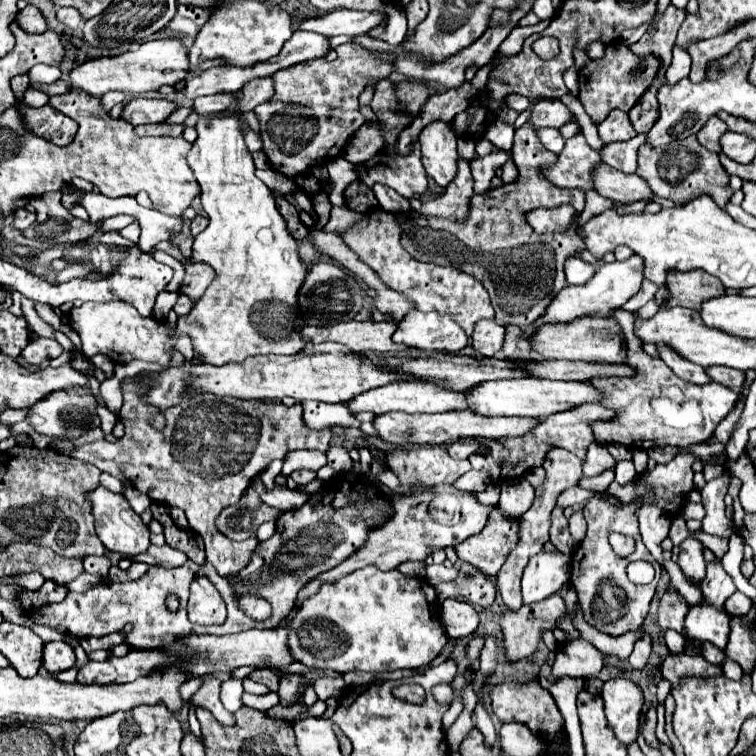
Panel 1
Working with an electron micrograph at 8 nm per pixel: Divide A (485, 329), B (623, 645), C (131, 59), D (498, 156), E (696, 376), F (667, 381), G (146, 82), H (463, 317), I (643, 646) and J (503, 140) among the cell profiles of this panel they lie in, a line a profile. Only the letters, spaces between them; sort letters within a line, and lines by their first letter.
A
B
C G
D
E
F
H
I
J

